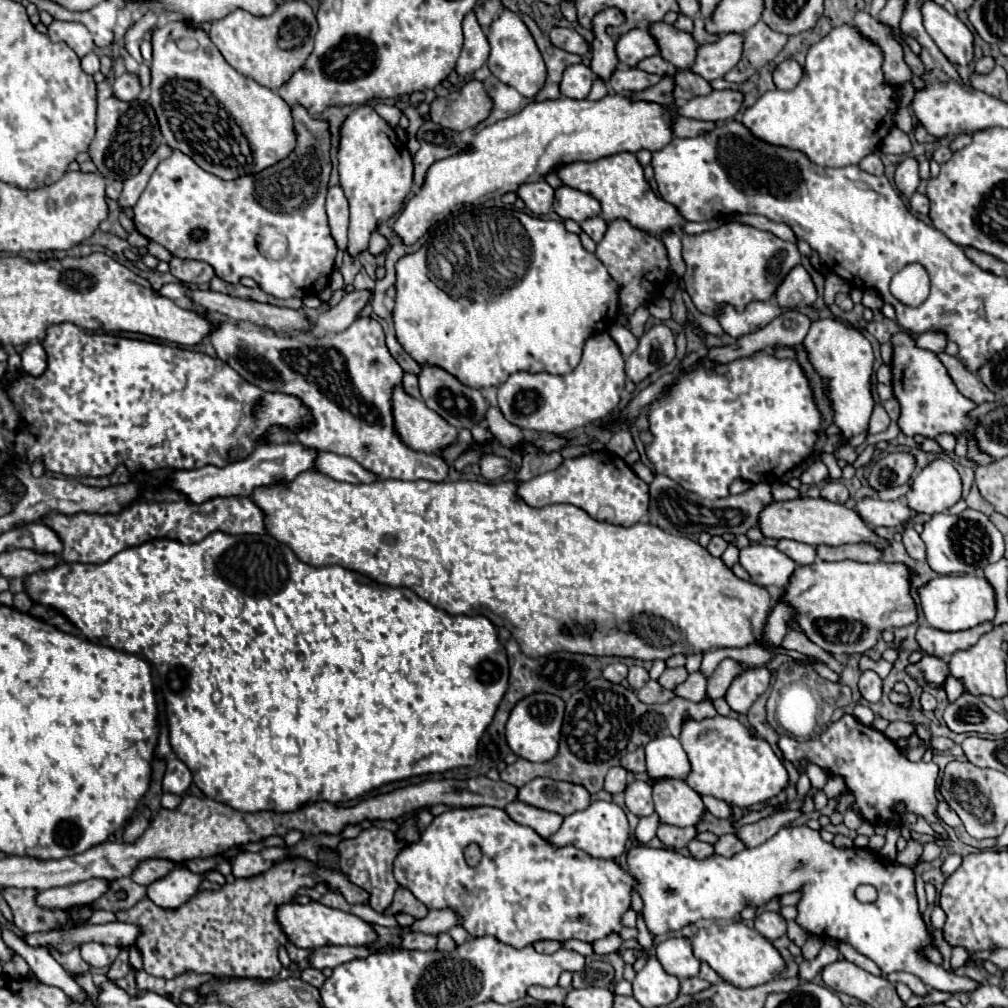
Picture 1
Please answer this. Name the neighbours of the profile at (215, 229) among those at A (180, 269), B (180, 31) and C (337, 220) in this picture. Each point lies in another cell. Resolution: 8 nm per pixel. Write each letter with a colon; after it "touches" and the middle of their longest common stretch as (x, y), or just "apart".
A: touches (198, 260)
B: touches (247, 174)
C: touches (328, 222)

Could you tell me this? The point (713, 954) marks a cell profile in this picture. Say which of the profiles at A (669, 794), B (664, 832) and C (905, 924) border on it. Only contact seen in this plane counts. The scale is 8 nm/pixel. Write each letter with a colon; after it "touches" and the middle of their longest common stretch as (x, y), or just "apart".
A: apart
B: apart
C: touches (723, 920)

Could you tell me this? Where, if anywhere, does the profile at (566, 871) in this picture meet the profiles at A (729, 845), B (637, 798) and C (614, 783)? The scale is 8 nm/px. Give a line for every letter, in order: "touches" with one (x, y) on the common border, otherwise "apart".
A: apart
B: apart
C: apart

